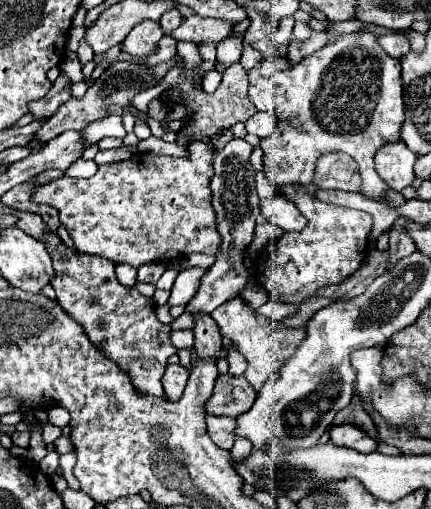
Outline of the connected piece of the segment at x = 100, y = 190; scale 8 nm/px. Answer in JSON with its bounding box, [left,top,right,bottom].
[34,140,220,268]

